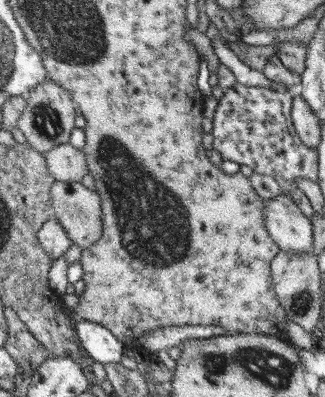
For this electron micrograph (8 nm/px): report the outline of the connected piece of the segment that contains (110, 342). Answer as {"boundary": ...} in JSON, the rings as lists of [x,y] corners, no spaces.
{"boundary":[[[82,318],[77,323],[77,334],[87,355],[94,362],[119,363],[123,355],[129,353],[113,332],[102,324]]]}

